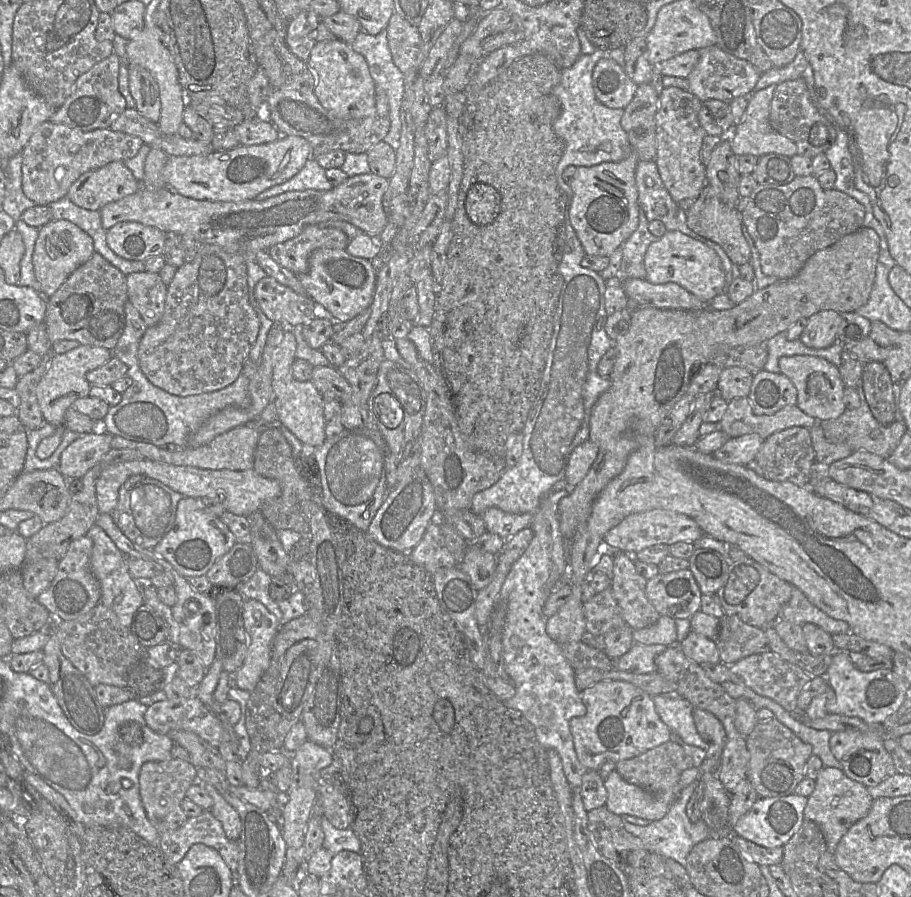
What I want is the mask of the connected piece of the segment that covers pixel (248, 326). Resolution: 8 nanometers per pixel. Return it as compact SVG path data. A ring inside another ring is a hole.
M203 244L192 261L177 268L167 285L160 321L145 331L137 357L141 371L156 387L177 396L190 396L227 387L242 373L260 330L260 320L248 299L247 261L215 244Z

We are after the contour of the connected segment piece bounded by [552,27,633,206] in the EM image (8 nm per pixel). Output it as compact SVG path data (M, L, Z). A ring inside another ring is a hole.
M580 27L577 33L582 55L573 66L562 69L561 82L552 91L562 106L560 116L553 123L553 129L564 142L564 152L557 166L556 175L560 187L568 197L569 206L573 192L570 184L562 178L563 172L567 167L593 166L603 162L618 162L633 153L627 134L621 126L624 109L609 108L600 103L595 96L592 86L593 69L600 59L608 56L609 51L597 50Z

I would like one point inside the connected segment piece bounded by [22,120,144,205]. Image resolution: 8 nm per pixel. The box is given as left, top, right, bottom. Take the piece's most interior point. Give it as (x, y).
(56, 155)

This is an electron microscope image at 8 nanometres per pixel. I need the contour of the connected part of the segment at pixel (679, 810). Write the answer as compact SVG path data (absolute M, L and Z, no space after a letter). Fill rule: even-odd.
M697 779L683 789L679 798L669 807L667 814L662 819L650 822L646 826L624 822L625 830L640 838L649 852L654 852L665 859L673 859L685 867L692 847L696 843L711 837L711 832L702 819L697 822L692 822L686 814L686 806L694 793L695 786L697 786Z

